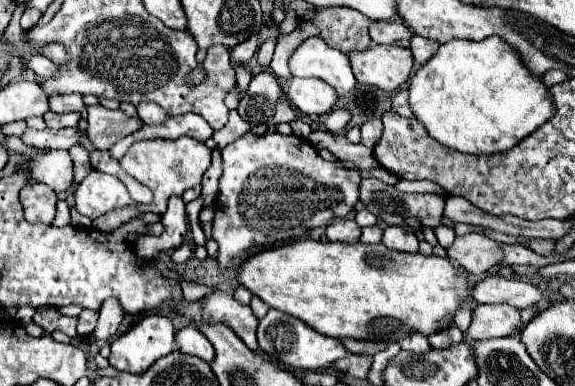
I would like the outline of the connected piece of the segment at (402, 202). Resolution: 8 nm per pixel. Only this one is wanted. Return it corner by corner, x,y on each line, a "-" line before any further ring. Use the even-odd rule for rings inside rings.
375,177
369,179
361,179
361,187
359,187
359,199
365,205
367,211
375,213
379,219
383,219
387,225
401,225
403,219
407,217
417,217
421,221
421,225
425,227
437,227
441,223
441,215
443,215
443,207
445,207
445,197
443,195
435,195
435,193
421,193
421,195
405,195
393,189
393,185
387,185

